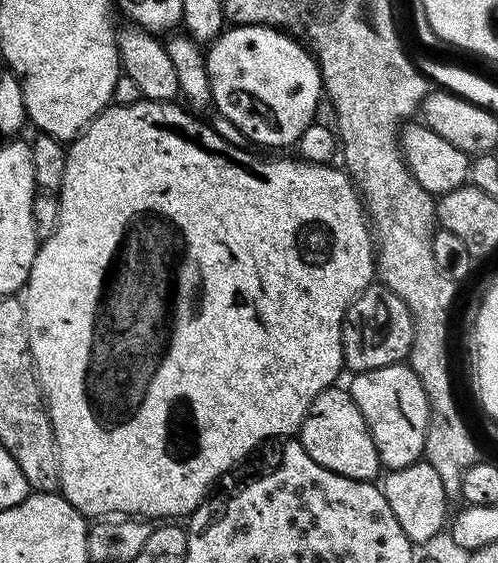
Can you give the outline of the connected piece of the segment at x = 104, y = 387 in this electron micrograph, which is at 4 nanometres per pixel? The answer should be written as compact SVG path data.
M143 101L127 107L111 105L99 113L89 123L85 131L69 144L66 152L67 168L64 171L62 188L57 192L60 205L60 221L52 237L41 240L36 257L32 261L30 276L24 288L26 304L26 328L30 352L34 358L34 370L38 373L38 383L42 387L42 397L46 400L46 412L50 415L56 445L60 453L60 494L87 517L141 517L151 521L170 521L173 515L188 517L211 494L210 486L225 471L230 471L249 451L254 451L265 439L294 437L302 430L302 422L310 412L310 406L328 388L339 382L338 374L344 371L342 362L342 326L346 310L354 298L376 279L376 243L372 238L372 227L364 214L362 196L358 194L353 179L341 166L325 163L308 163L301 158L261 159L246 147L229 144L213 131L211 124L201 123L197 114L174 101Z

